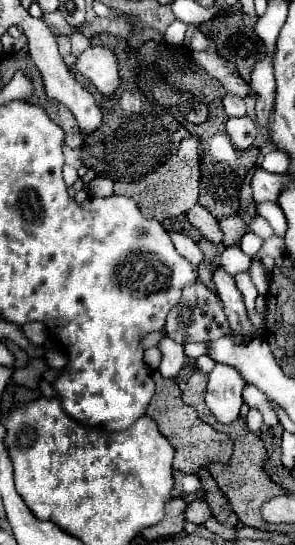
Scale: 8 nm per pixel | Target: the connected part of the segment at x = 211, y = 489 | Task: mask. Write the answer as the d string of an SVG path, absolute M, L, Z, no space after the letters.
M199 470L199 478L201 478L201 482L203 482L203 488L207 490L205 500L209 502L213 516L215 516L219 522L223 522L223 524L237 526L237 524L239 524L239 516L231 510L225 494L219 490L219 486L217 486L217 482L213 480L213 476L209 474L209 470Z

